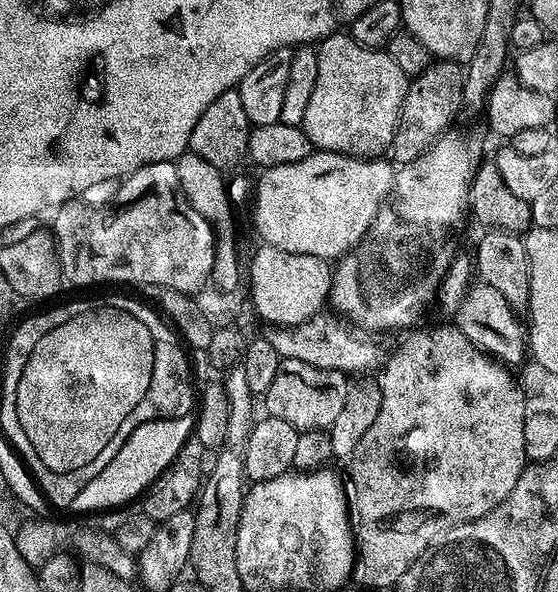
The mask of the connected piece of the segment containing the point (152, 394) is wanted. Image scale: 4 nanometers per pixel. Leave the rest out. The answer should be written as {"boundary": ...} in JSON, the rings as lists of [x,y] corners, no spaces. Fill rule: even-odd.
{"boundary":[[[180,341],[174,346],[168,344],[157,346],[157,352],[153,357],[153,367],[151,368],[152,383],[143,393],[143,400],[139,401],[139,404],[135,404],[135,408],[132,408],[132,415],[128,418],[128,423],[121,424],[121,430],[117,430],[117,434],[113,434],[113,442],[105,442],[104,448],[99,448],[93,452],[91,460],[85,462],[85,466],[67,468],[67,472],[49,470],[45,474],[41,474],[41,479],[36,481],[39,490],[45,493],[45,498],[51,505],[72,507],[75,496],[79,496],[79,492],[83,492],[83,484],[87,484],[87,480],[95,480],[95,476],[99,476],[99,472],[103,472],[103,468],[107,468],[107,464],[111,464],[111,460],[115,460],[115,452],[119,452],[119,448],[123,448],[127,436],[131,436],[131,432],[135,432],[137,422],[144,422],[145,418],[153,418],[153,414],[194,412],[195,390],[193,394],[193,378],[189,375],[188,356],[190,357],[186,347]]]}

